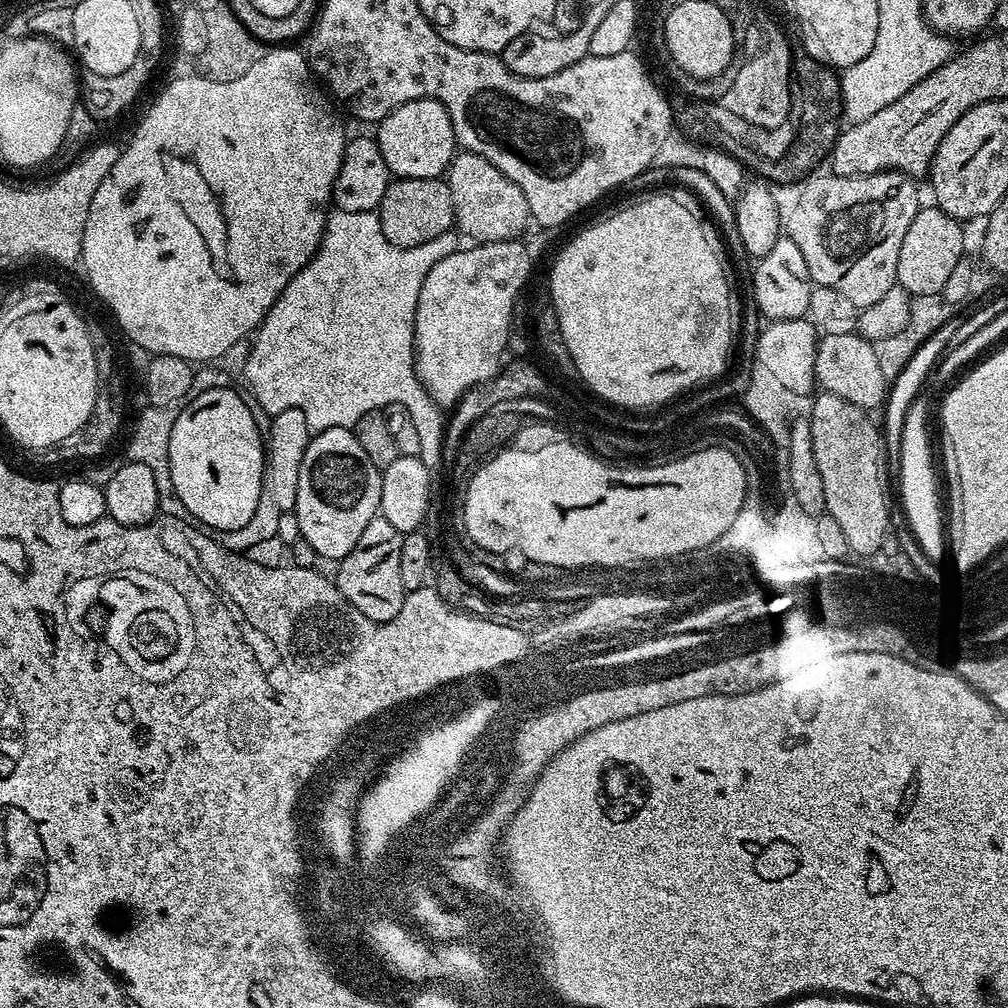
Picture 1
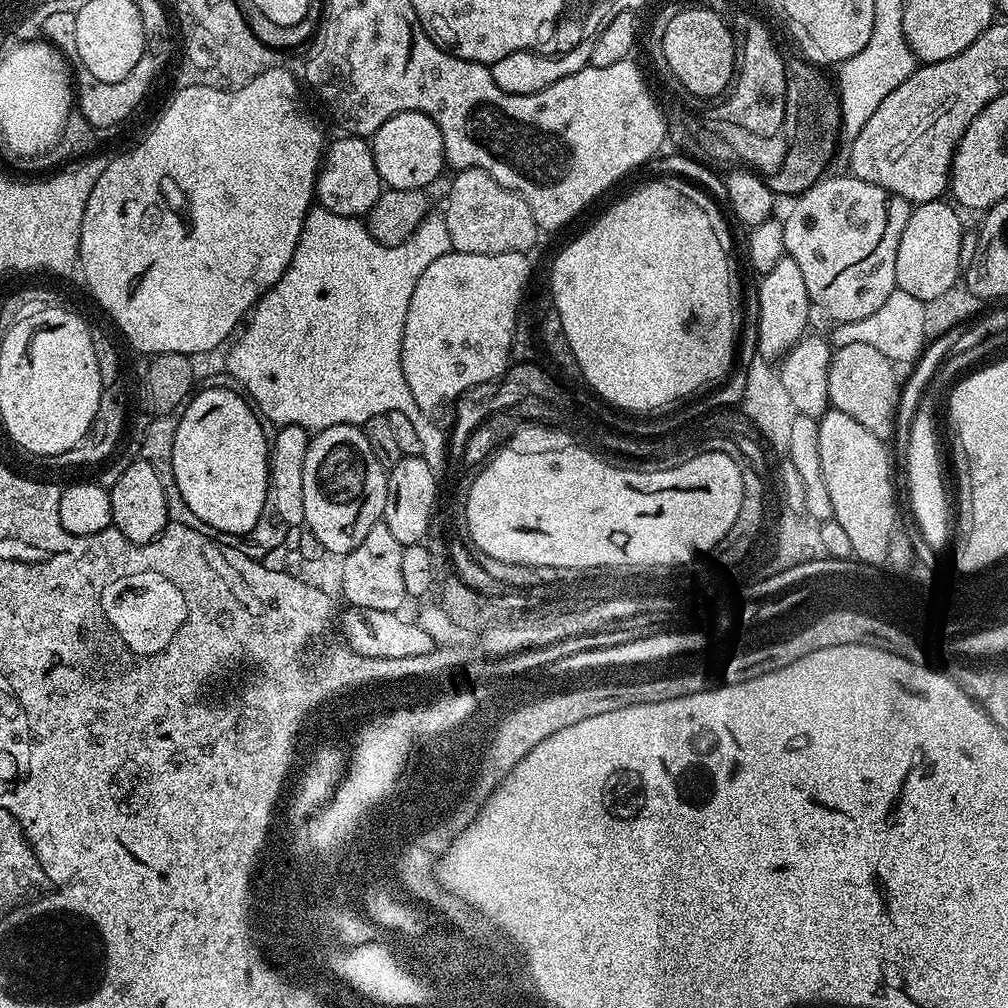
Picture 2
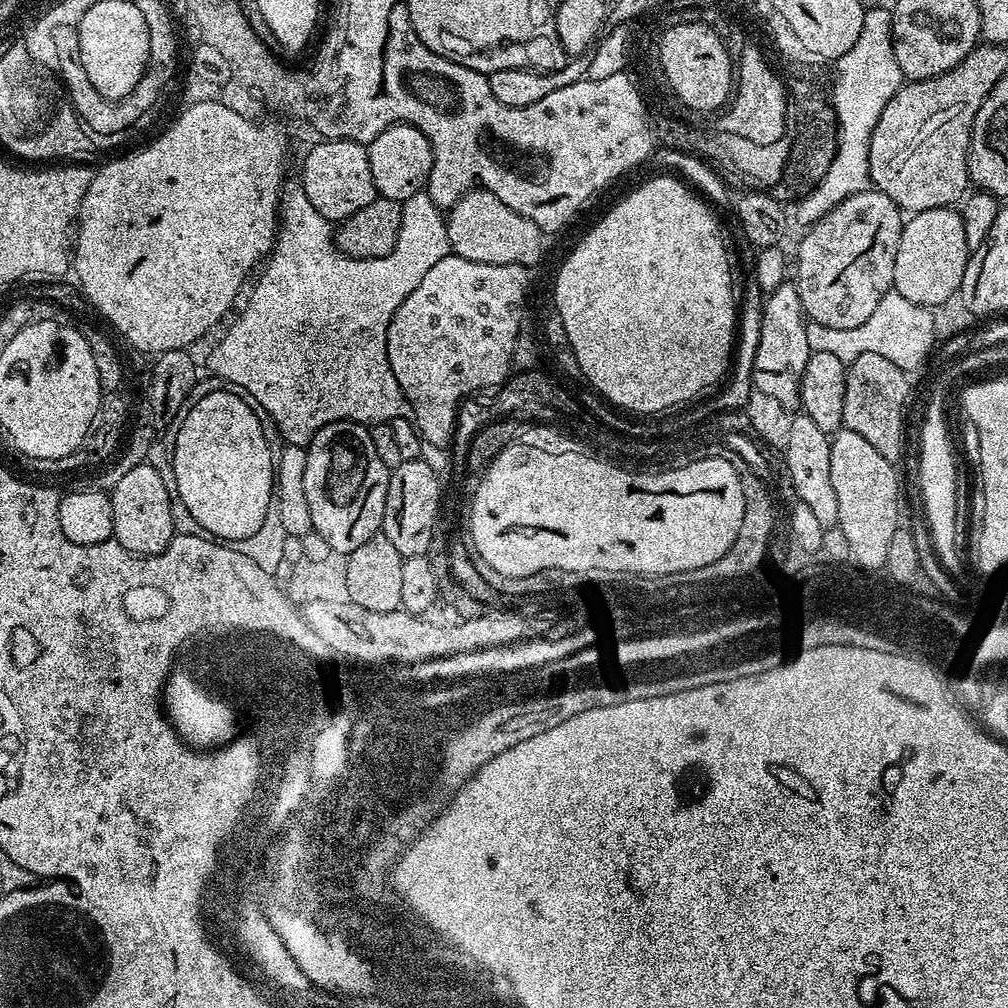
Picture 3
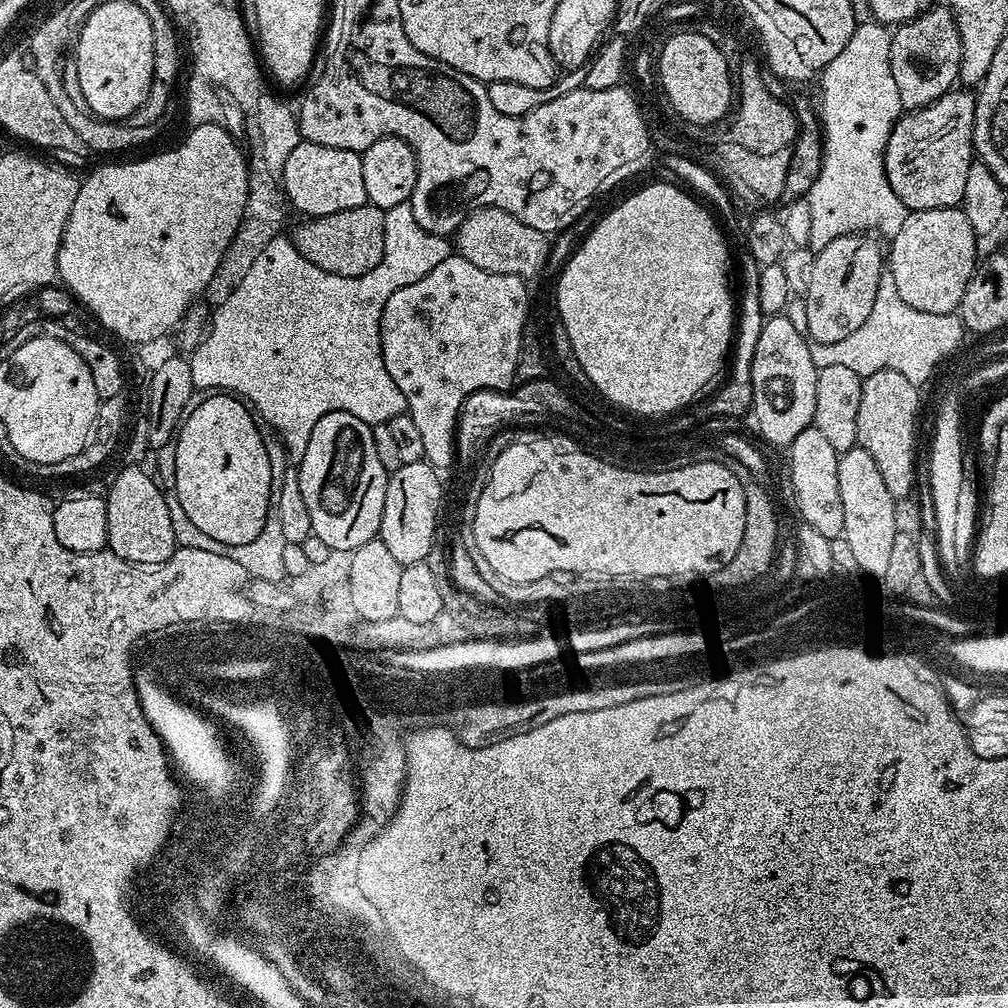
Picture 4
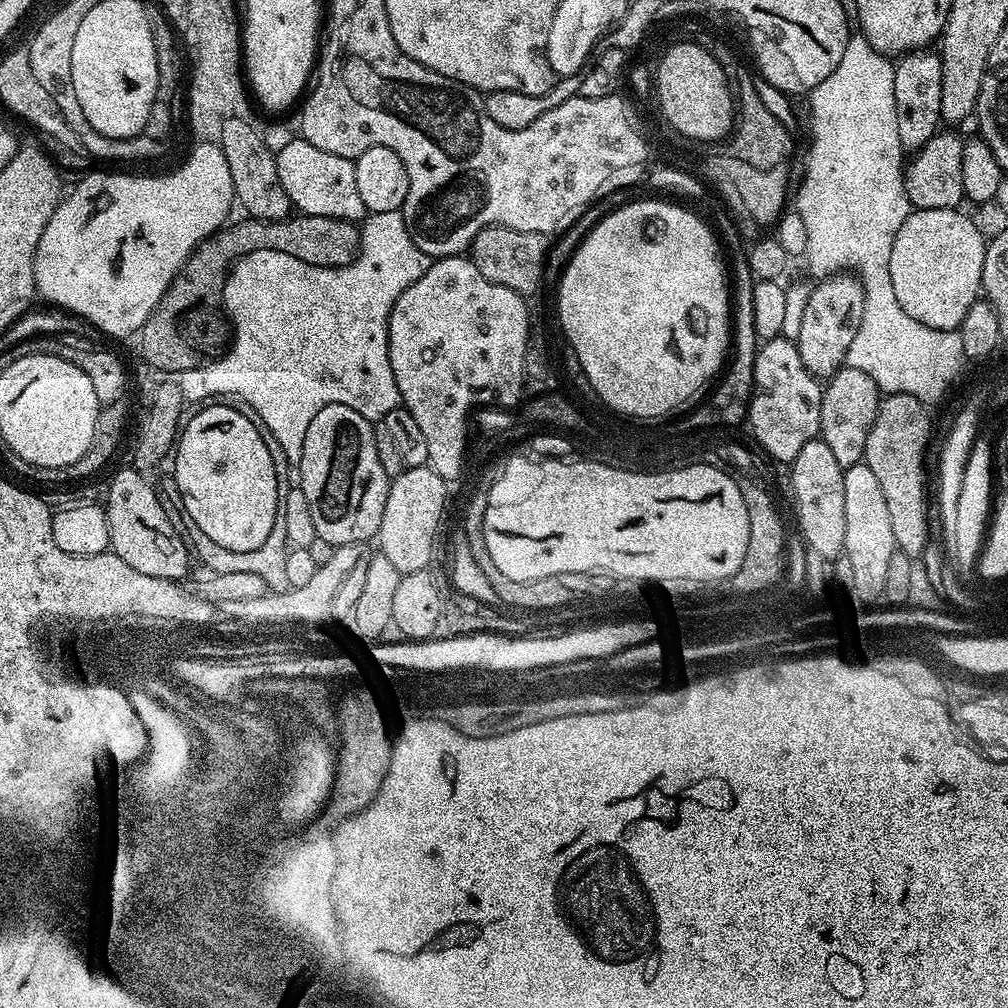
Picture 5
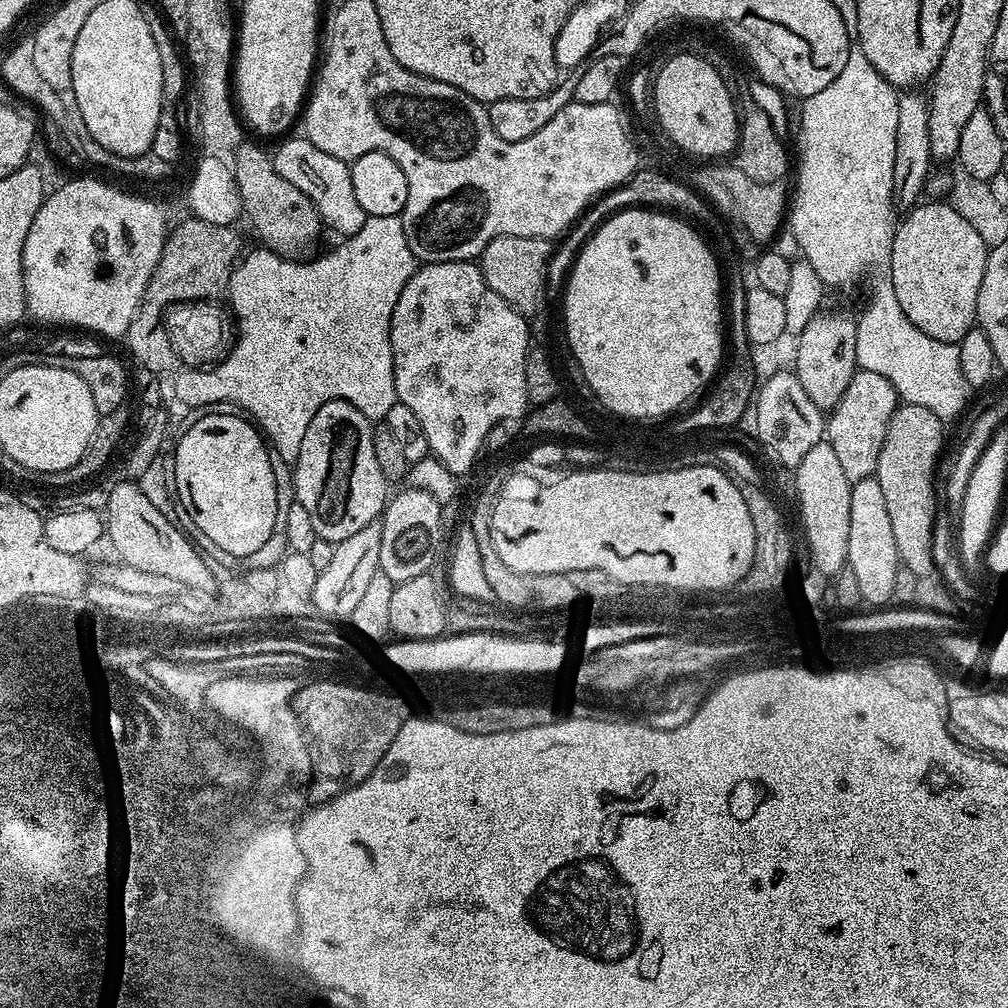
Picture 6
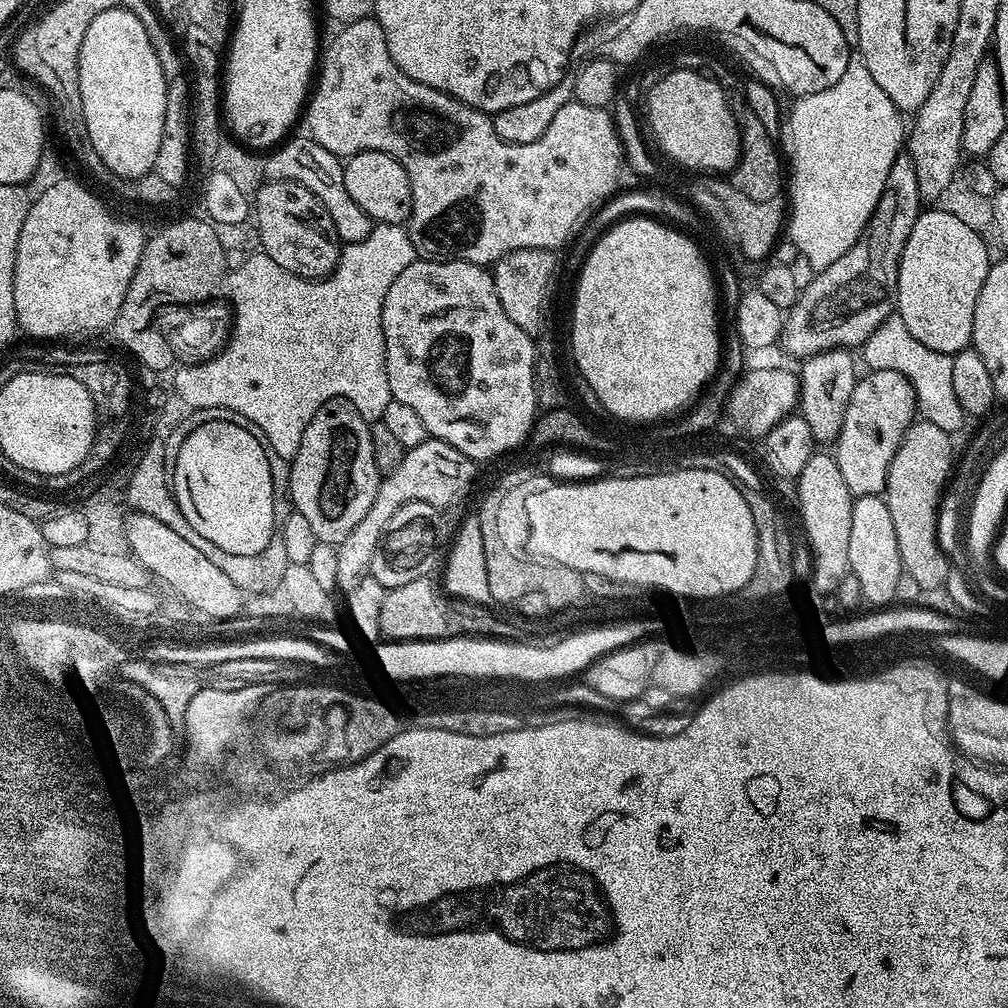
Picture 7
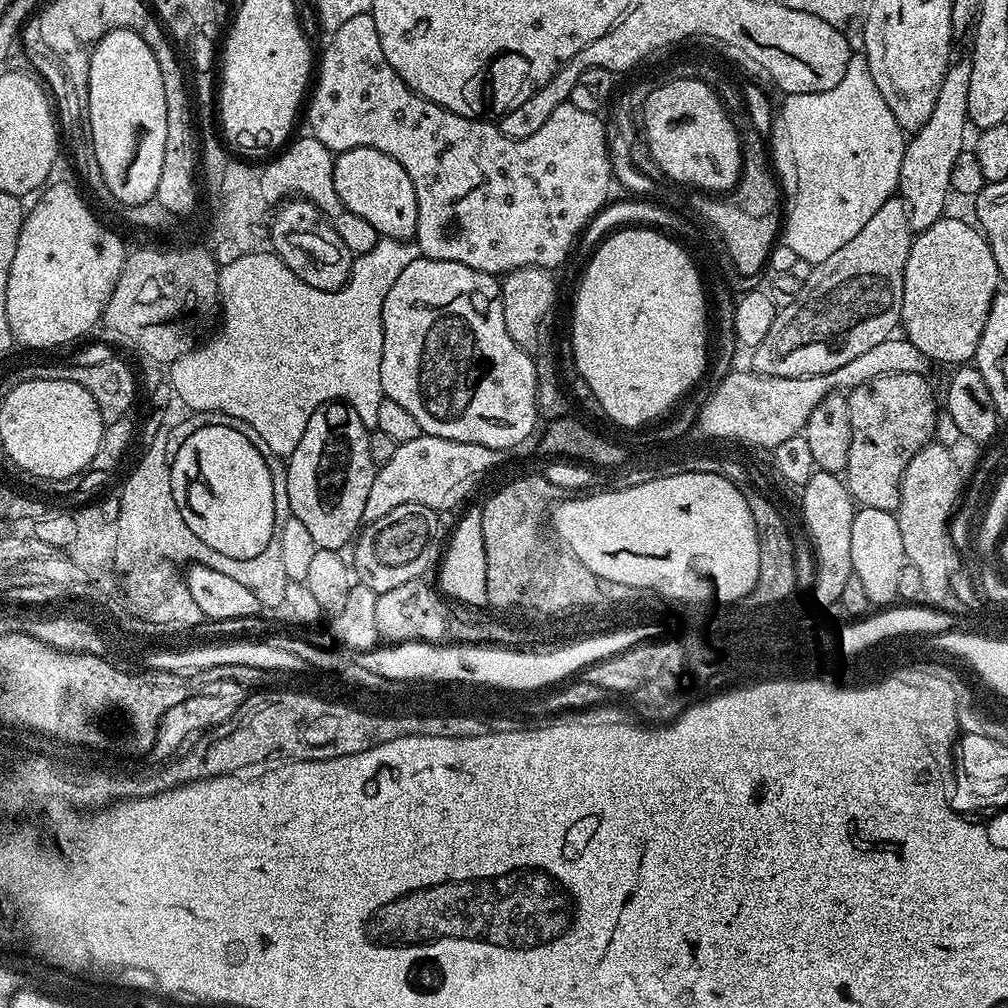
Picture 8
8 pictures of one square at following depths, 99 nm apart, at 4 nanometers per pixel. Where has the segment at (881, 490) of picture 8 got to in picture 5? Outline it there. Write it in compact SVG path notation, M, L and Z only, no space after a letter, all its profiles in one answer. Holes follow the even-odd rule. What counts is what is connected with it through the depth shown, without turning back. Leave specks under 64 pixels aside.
M841 366L836 373L827 377L820 398L820 436L826 446L830 446L835 460L842 467L849 468L863 461L866 438L880 409L881 399L880 387L874 382L874 378L870 378L870 374L862 374L862 370Z

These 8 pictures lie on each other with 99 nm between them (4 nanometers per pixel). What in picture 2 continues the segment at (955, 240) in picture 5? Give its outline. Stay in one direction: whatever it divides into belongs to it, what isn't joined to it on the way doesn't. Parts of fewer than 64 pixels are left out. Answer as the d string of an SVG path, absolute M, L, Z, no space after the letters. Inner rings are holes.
M947 199L915 205L906 222L906 230L902 230L902 242L898 242L897 289L903 295L927 302L938 298L938 294L946 294L946 290L957 287L962 276L960 247L963 237L964 232Z

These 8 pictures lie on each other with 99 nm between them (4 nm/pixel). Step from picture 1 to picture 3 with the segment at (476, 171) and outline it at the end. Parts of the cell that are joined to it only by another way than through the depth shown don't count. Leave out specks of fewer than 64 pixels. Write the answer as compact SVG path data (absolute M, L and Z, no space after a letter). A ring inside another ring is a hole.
M479 186L465 194L453 208L447 209L448 247L451 255L486 262L490 266L522 266L529 270L540 264L538 257L546 250L545 233L530 218L522 218L502 198L494 198Z

